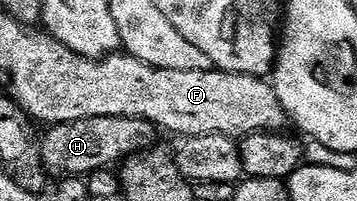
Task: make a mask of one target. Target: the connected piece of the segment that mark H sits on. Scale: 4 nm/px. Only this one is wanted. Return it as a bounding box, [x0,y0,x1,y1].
[39,116,159,179]

